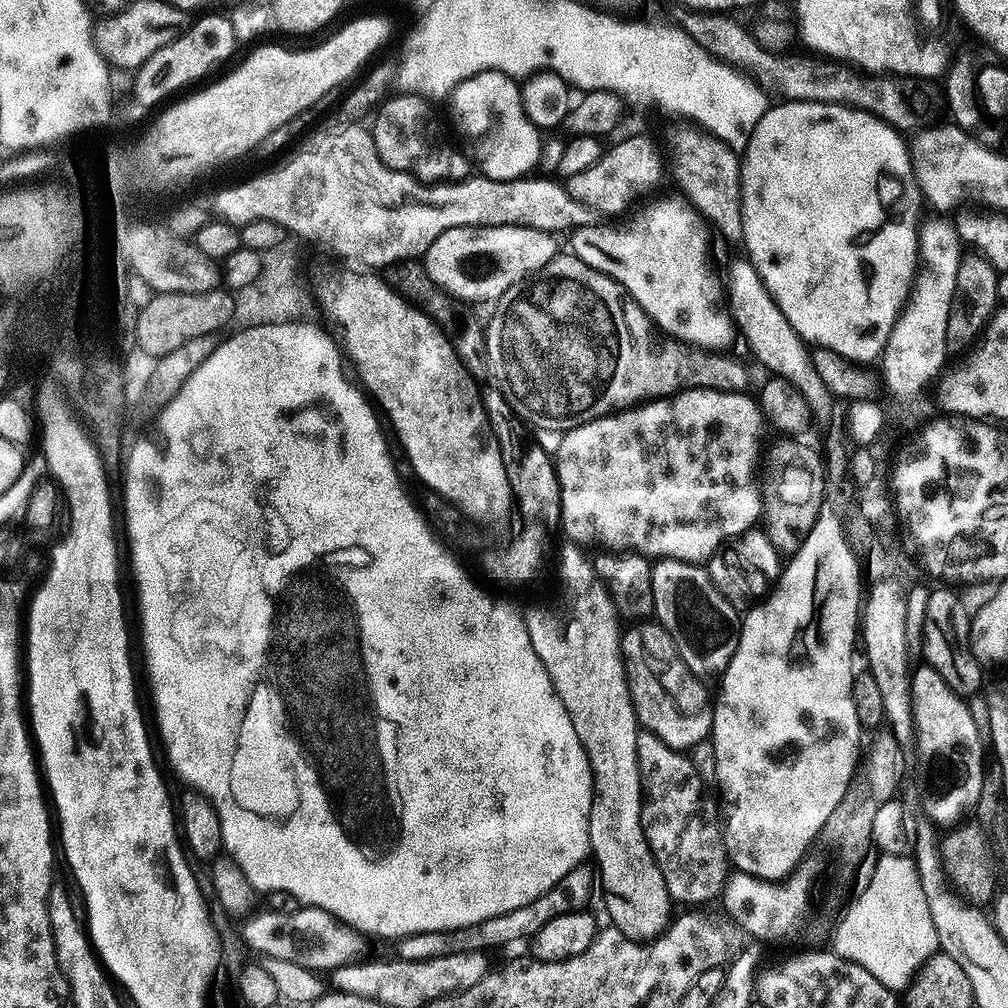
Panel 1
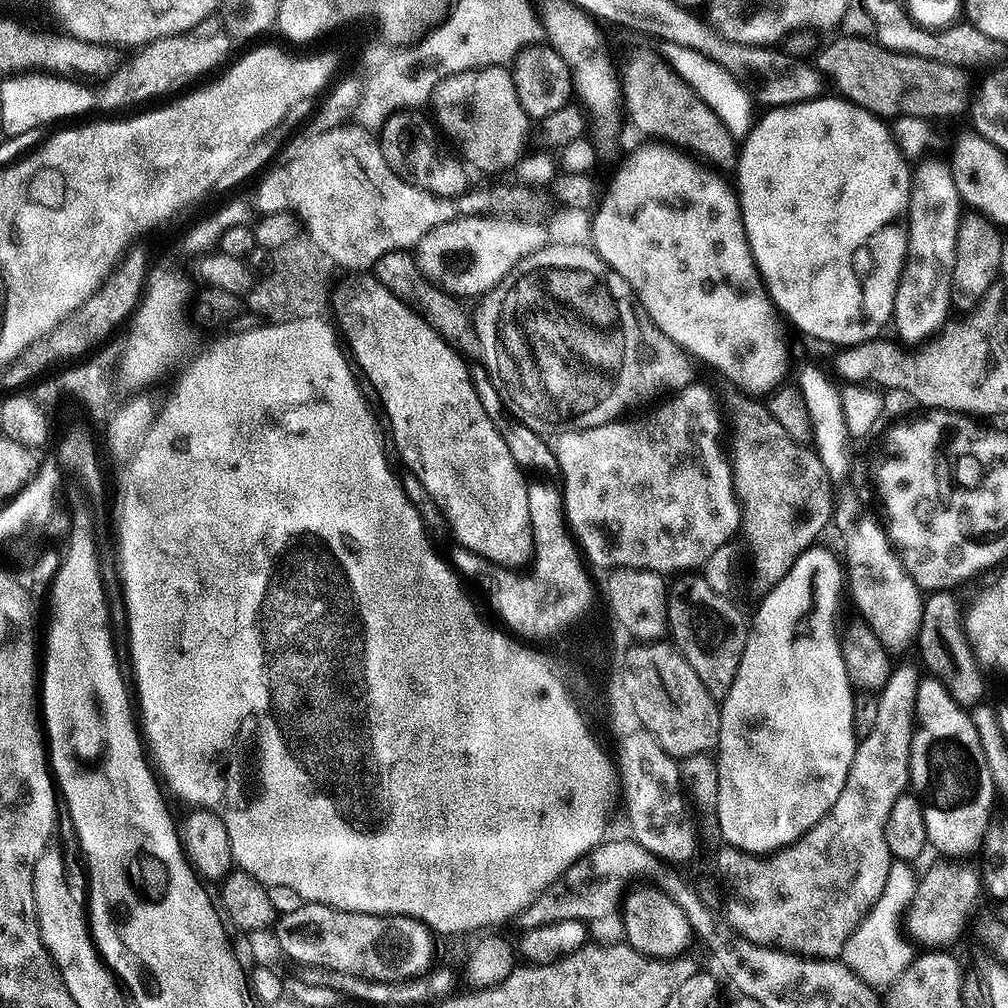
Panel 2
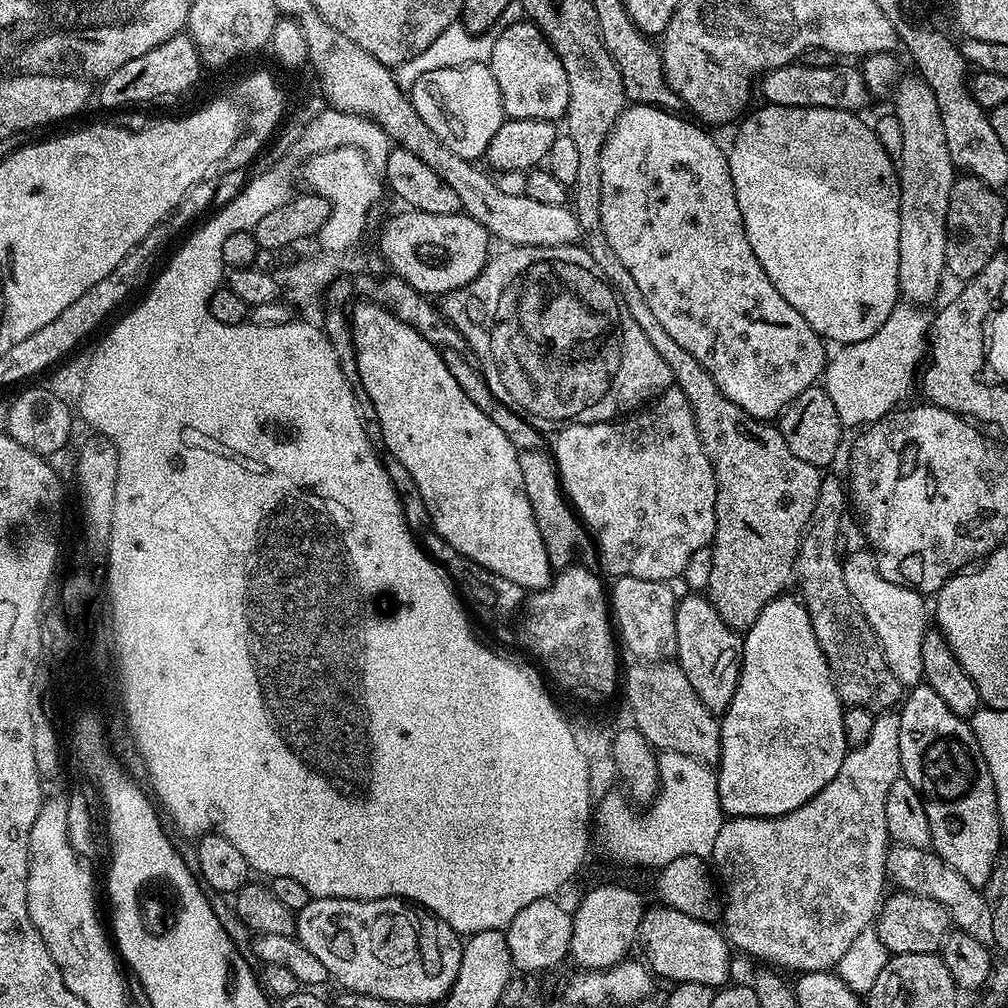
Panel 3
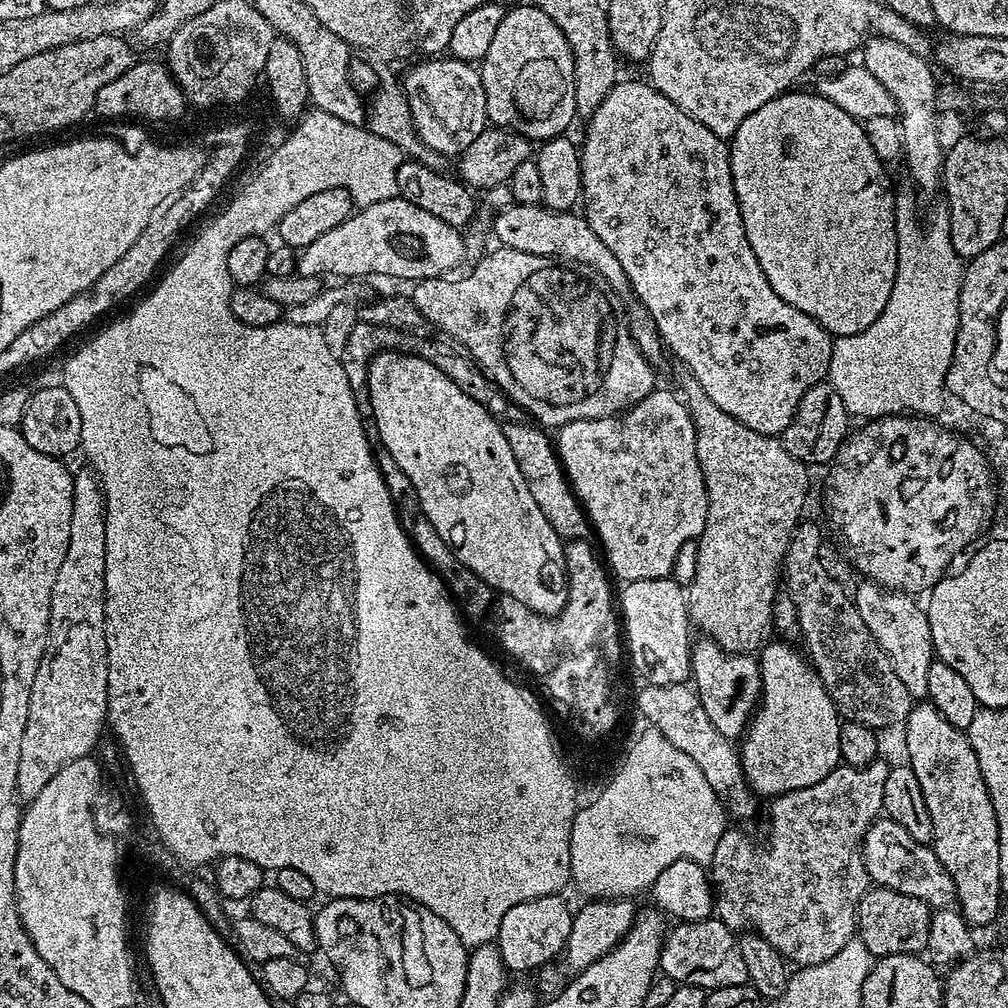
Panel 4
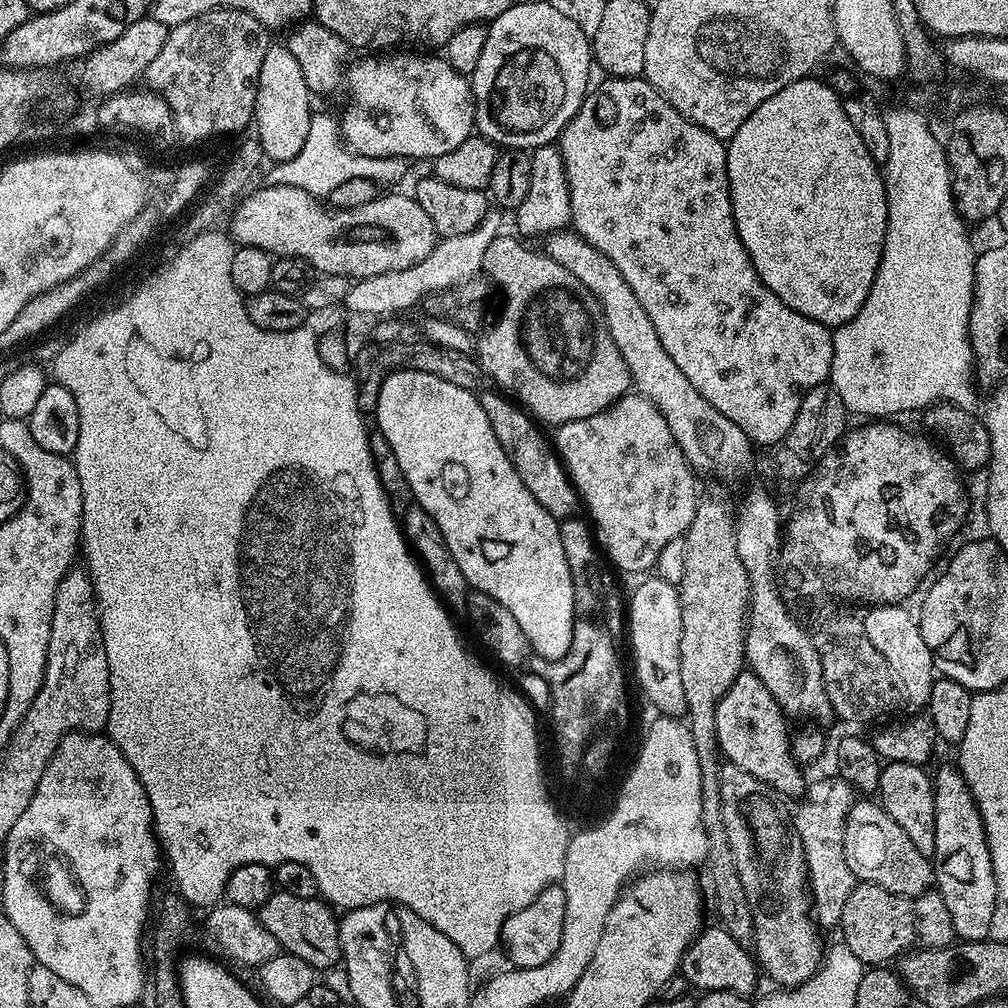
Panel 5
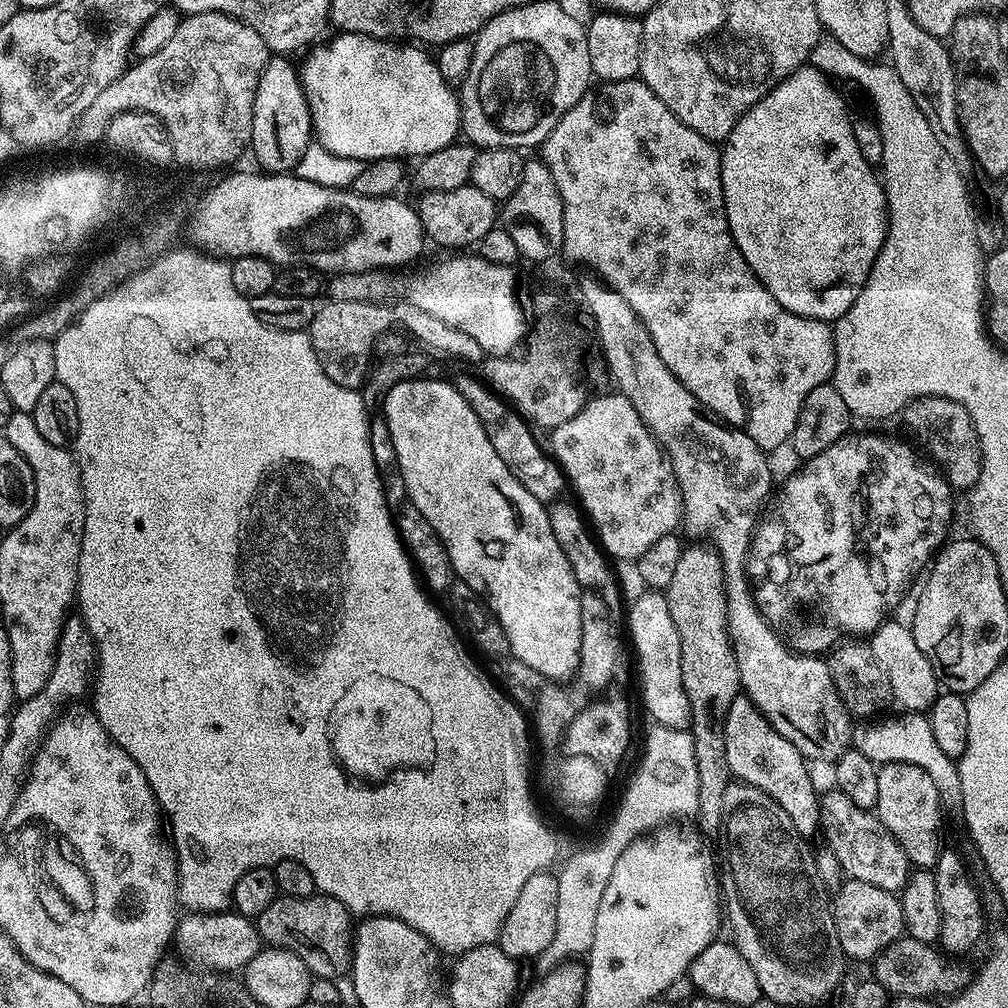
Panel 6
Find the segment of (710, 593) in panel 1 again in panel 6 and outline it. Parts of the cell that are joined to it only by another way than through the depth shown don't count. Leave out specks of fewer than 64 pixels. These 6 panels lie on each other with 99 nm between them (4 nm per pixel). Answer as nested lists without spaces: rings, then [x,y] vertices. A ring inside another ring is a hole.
[[[741,694],[730,702],[730,714],[726,714],[726,762],[728,771],[739,783],[749,784],[762,794],[770,794],[794,822],[794,830],[805,838],[821,831],[820,796],[816,784],[808,773],[809,761],[798,751],[754,706],[754,702]]]

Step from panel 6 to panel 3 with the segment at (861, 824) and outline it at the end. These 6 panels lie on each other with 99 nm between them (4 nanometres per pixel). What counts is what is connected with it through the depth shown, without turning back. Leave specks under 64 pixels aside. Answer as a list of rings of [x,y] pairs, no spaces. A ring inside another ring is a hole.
[[[893,843],[886,854],[886,866],[884,867],[887,879],[896,883],[897,889],[913,892],[926,898],[934,898],[948,912],[949,921],[959,931],[965,932],[976,942],[985,946],[991,945],[992,927],[994,920],[991,918],[992,905],[985,893],[979,888],[970,886],[954,866],[950,866],[937,852],[928,848],[915,848],[905,844]]]

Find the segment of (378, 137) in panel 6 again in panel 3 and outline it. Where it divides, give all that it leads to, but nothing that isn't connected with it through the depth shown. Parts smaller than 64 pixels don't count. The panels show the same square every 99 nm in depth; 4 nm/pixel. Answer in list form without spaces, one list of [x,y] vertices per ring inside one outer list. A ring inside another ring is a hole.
[[[487,63],[430,70],[430,74],[422,74],[422,78],[413,82],[410,99],[414,110],[418,110],[418,118],[438,134],[440,141],[450,146],[454,154],[462,154],[462,158],[473,162],[487,153],[490,138],[498,134],[498,128],[506,119],[498,82],[494,82],[494,74]]]

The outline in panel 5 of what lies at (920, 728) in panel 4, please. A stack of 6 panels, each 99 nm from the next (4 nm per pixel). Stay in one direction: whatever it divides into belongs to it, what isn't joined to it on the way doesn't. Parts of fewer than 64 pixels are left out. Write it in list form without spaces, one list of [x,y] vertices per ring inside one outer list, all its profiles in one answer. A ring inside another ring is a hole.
[[[948,764],[942,765],[932,776],[932,790],[934,792],[934,850],[930,859],[934,865],[934,888],[940,892],[946,910],[952,915],[953,930],[961,941],[989,939],[990,921],[998,897],[994,870],[990,862],[990,846],[986,842],[986,830],[980,811],[959,767],[952,765],[951,768]]]

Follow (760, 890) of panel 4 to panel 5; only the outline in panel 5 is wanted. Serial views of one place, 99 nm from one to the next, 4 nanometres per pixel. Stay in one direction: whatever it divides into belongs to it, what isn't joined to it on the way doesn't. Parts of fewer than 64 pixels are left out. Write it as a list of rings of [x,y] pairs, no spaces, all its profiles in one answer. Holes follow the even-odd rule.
[[[842,779],[816,780],[807,785],[806,791],[794,808],[792,827],[802,842],[802,850],[808,867],[810,895],[814,905],[814,919],[821,929],[835,929],[842,918],[842,906],[850,890],[856,887],[856,875],[846,866],[844,853],[844,823],[854,803],[854,790]]]

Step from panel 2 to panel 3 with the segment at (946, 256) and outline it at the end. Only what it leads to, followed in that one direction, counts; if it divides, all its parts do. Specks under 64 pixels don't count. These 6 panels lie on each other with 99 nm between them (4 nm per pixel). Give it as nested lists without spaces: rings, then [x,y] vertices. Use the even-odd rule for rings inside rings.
[[[905,75],[895,85],[894,114],[902,126],[902,154],[898,157],[900,178],[900,229],[898,230],[898,282],[900,295],[913,306],[925,306],[946,280],[946,214],[950,190],[958,179],[957,169],[946,146],[946,130],[938,110],[938,98],[919,75]]]

